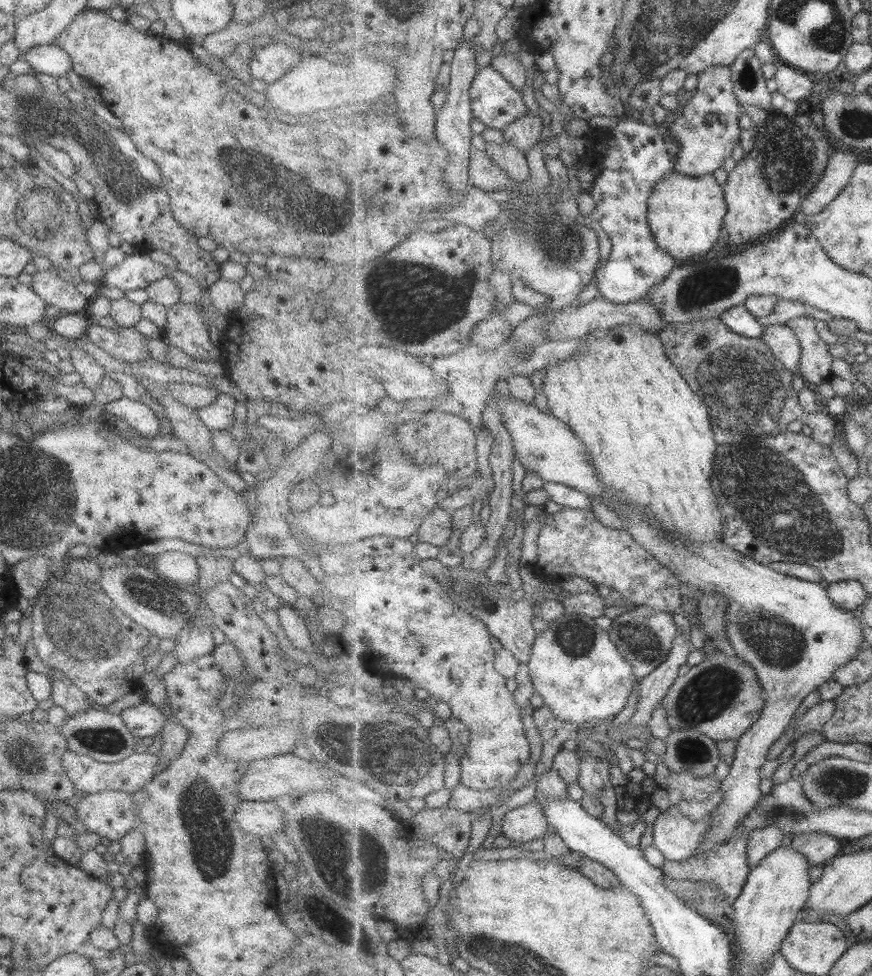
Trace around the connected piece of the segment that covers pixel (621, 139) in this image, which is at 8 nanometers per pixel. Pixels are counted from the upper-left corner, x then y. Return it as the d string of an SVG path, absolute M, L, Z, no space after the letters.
M630 117L618 119L618 125L607 134L608 147L606 153L601 156L603 162L600 175L589 189L591 198L596 204L589 216L602 227L612 245L610 255L606 261L601 262L600 270L596 271L598 295L615 304L629 304L646 300L650 290L661 284L679 264L679 261L671 256L671 253L659 246L648 219L650 199L655 188L675 170L675 138L671 137L667 123L645 124L645 122L641 122L641 119L635 120Z

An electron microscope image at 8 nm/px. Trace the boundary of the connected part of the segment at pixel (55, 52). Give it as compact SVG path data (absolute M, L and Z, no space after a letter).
M52 44L27 48L27 52L21 57L36 73L51 77L65 76L71 69L71 59L67 52Z

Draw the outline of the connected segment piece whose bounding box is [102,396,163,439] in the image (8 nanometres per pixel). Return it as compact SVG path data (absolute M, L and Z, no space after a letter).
M121 396L105 403L102 411L105 418L124 420L135 433L140 433L149 439L163 432L155 413L141 400L134 401Z

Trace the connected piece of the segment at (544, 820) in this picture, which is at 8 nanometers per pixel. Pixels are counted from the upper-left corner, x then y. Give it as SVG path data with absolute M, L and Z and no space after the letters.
M535 800L509 811L503 818L502 833L511 842L523 843L543 839L550 825L544 807Z

